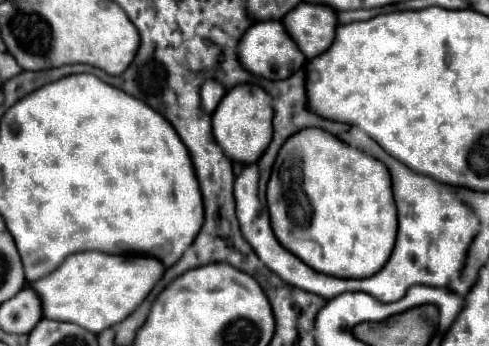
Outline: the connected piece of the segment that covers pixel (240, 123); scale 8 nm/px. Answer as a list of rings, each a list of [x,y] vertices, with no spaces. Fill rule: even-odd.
[[[235,86],[229,90],[215,112],[211,114],[211,124],[213,124],[213,136],[223,154],[229,156],[231,162],[239,164],[255,164],[265,148],[269,146],[273,138],[273,108],[271,108],[271,98],[269,94],[259,88],[259,86]]]

